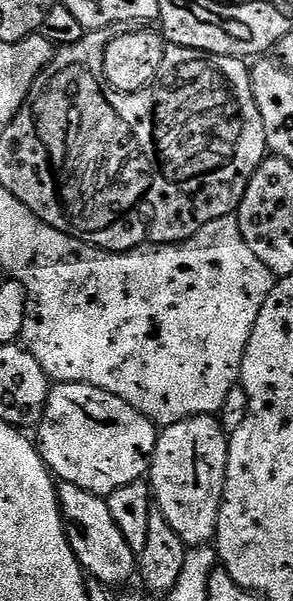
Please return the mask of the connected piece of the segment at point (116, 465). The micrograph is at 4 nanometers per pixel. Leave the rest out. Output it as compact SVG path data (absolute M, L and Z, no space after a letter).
M58 382L50 389L35 438L39 443L41 459L61 482L70 482L92 494L107 496L115 492L115 488L142 481L148 475L158 433L153 421L131 408L127 400L119 400L119 396L111 396L111 392L103 392L103 388L95 388L86 382Z

